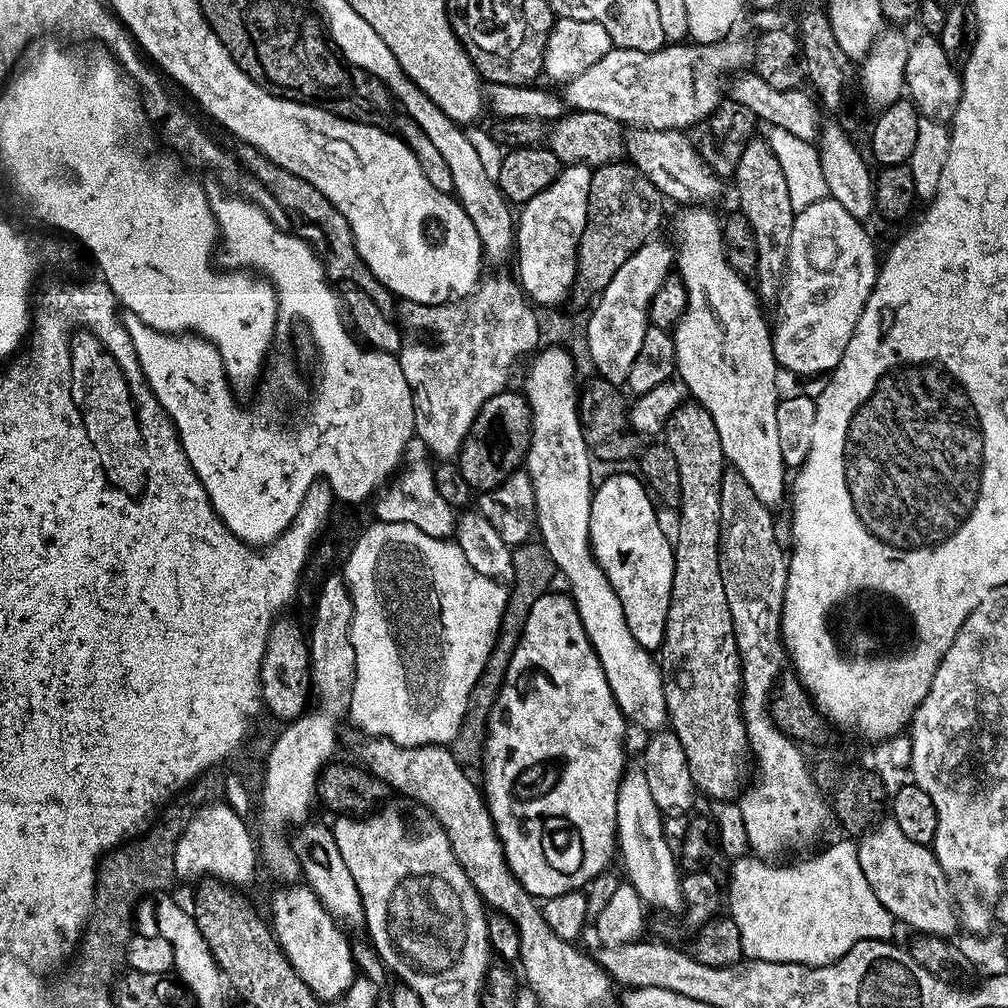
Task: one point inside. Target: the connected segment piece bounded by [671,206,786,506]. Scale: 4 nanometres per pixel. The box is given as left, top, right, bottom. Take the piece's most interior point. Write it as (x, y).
(724, 356)

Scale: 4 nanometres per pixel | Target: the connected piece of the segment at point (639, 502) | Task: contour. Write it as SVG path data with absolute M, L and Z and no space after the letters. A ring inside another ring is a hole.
M639 475L608 476L592 493L588 534L592 554L622 602L630 634L649 650L659 649L664 637L674 574L674 548L664 537L655 507Z

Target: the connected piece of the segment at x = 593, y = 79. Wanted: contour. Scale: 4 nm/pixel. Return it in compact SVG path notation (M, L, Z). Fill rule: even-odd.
M735 24L720 41L701 44L697 42L672 42L658 51L644 52L629 48L613 47L598 62L582 74L565 83L562 99L573 111L588 111L605 114L628 126L647 129L686 130L702 120L707 121L721 105L724 86L721 82L726 70L738 72L747 69L756 55L753 33L744 33L744 24Z

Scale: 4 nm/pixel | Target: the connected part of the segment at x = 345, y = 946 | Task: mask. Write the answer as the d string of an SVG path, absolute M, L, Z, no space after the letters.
M304 884L290 889L292 890L286 896L278 892L272 900L270 922L273 933L289 964L314 993L320 996L341 995L344 984L351 983L354 978L356 967L352 957L352 944L338 928L337 919L326 911L311 889Z

